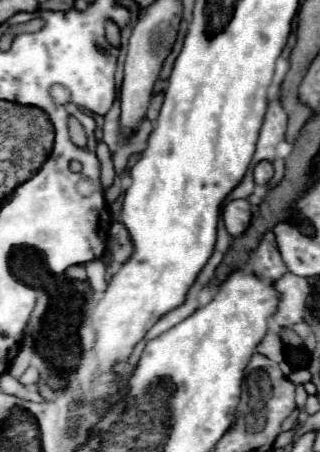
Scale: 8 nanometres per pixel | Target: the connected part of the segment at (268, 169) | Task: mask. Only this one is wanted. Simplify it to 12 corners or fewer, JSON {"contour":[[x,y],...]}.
{"contour":[[271,161],[257,163],[253,175],[257,185],[273,177]]}

